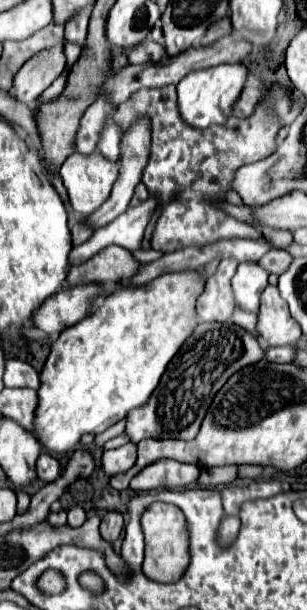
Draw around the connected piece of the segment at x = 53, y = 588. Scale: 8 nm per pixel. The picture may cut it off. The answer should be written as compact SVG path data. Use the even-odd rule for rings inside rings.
M42 574L42 578L36 582L36 586L44 592L44 594L60 594L62 592L62 578L60 582L52 582L52 576L50 574ZM48 576L48 578L46 578Z

